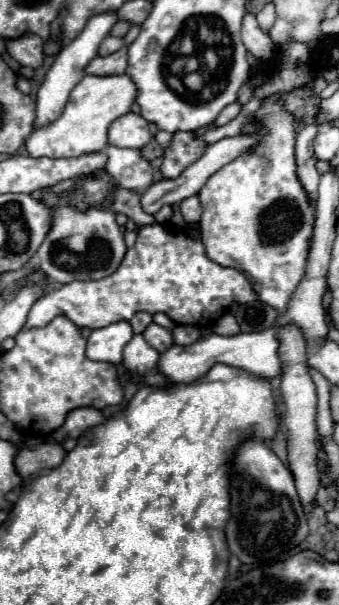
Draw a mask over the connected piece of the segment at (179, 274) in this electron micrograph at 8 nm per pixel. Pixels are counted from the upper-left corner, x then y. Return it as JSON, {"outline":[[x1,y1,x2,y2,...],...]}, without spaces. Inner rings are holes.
{"outline":[[154,223,140,227,134,247,126,251,120,267,112,275,98,281,72,281,48,291,32,305,24,327,44,327,54,317,64,315,78,327,100,329,116,321,130,321,138,311,150,315,166,313,174,323,206,327,234,301,256,301,250,281,240,271,212,263,206,257,202,241,190,237,186,231]]}

